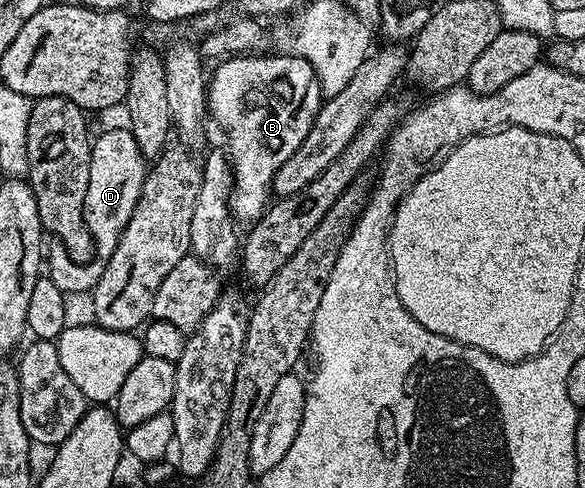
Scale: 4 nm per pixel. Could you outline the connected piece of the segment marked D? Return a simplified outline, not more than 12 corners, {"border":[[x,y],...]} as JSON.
{"border":[[128,127],[92,141],[85,225],[91,262],[60,242],[47,275],[92,293],[139,202],[145,155]]}

